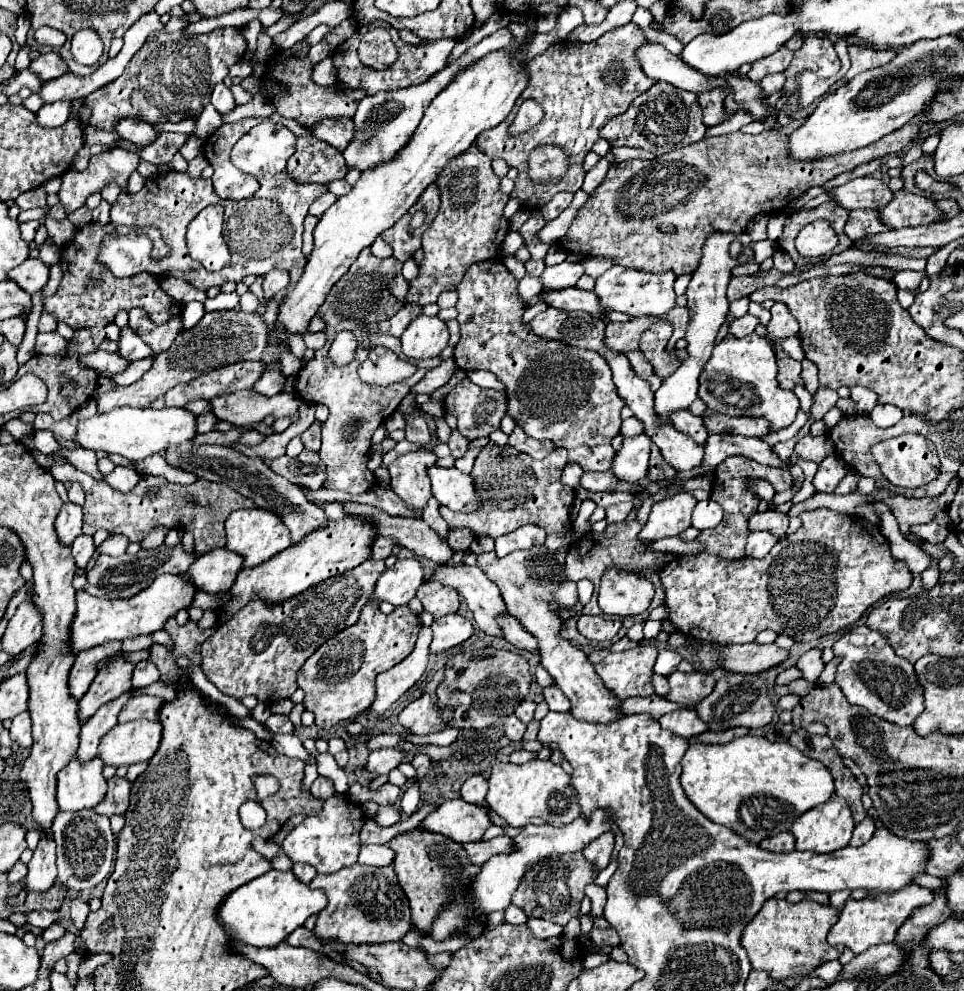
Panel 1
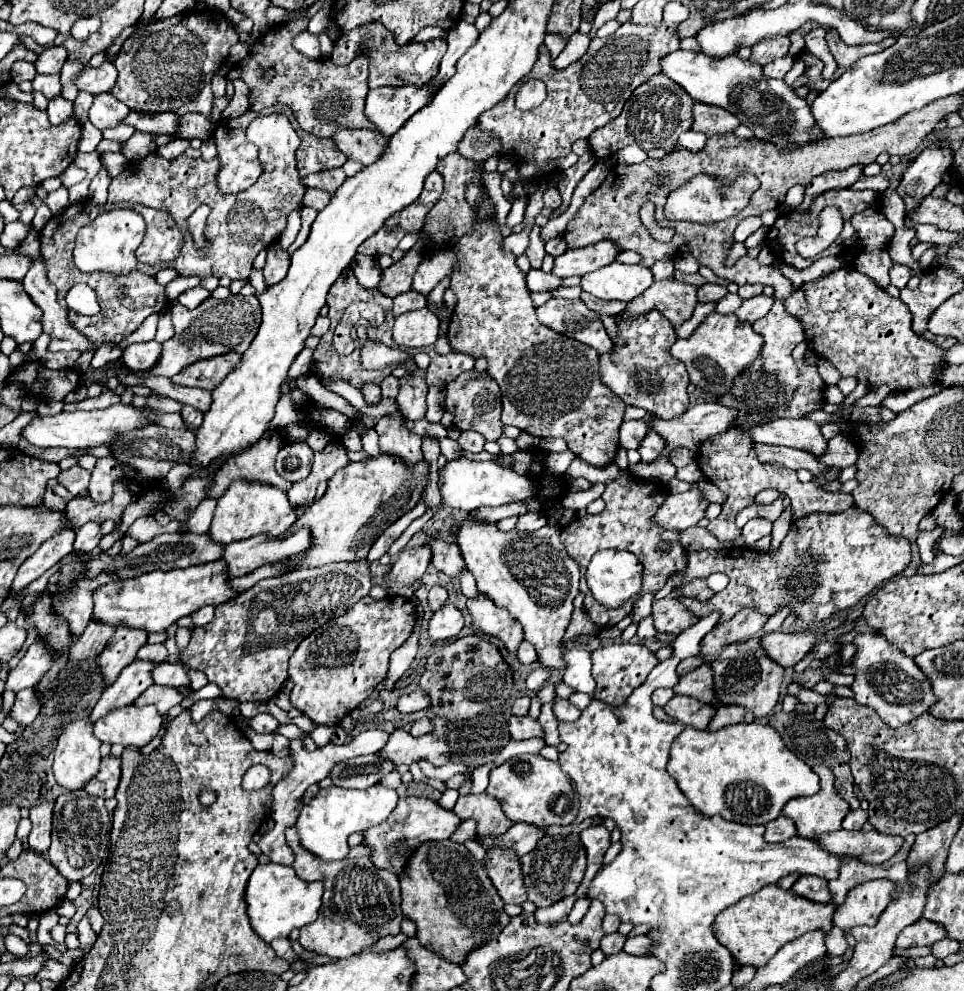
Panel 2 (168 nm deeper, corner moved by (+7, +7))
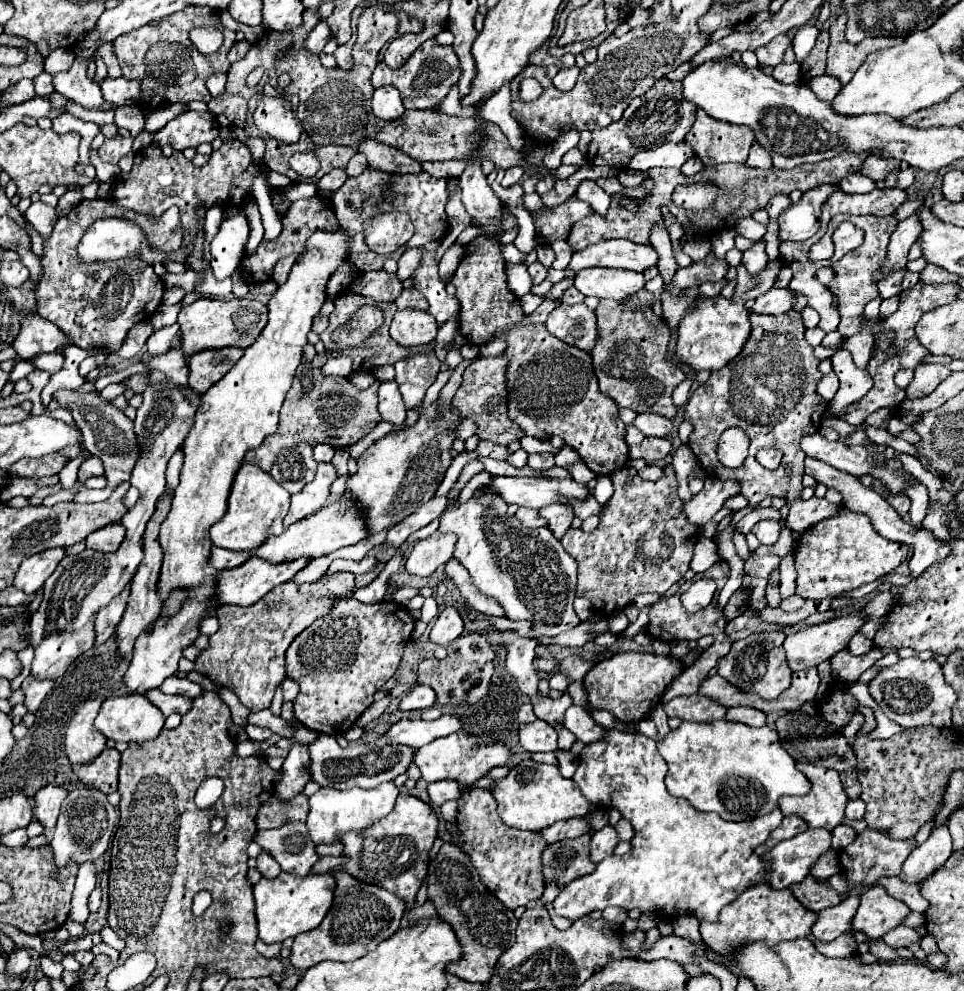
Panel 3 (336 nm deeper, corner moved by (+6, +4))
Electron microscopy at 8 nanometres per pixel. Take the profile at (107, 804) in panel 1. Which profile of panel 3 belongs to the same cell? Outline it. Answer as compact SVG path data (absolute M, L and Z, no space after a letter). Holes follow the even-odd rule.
M105 749L99 757L95 757L95 761L91 761L91 765L75 765L75 775L93 789L107 793L117 791L117 771L119 771L119 761L121 761L121 753L117 749Z

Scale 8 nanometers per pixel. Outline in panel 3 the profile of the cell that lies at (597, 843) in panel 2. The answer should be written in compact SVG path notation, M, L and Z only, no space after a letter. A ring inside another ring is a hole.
M607 825L601 831L595 831L591 837L591 861L599 863L605 857L613 855L613 849L617 847L617 843L619 843L619 837L615 827Z

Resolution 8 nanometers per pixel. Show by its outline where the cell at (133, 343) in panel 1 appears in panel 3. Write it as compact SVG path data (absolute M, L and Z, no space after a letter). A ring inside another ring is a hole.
M171 349L159 357L143 357L143 365L147 365L149 369L159 369L167 375L167 379L175 381L177 385L187 385L189 379L189 365L187 365L187 357L181 349Z

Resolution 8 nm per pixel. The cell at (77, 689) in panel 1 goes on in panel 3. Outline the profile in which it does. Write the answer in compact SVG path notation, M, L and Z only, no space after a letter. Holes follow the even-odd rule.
M129 587L123 589L123 591L121 591L117 597L113 597L113 601L111 601L107 607L103 607L101 613L97 615L97 621L95 621L95 631L97 631L95 645L101 645L103 641L107 641L107 639L115 633L115 629L117 629L121 617L123 617L123 611L125 611L125 607L127 607L129 593L131 593Z

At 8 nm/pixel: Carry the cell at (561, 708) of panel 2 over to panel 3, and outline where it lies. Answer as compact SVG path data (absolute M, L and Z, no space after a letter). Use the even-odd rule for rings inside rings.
M571 705L565 713L565 727L583 743L589 743L589 741L599 741L603 737L603 733L607 733L605 727L597 725L591 715L583 709L583 707L577 707L577 705Z

